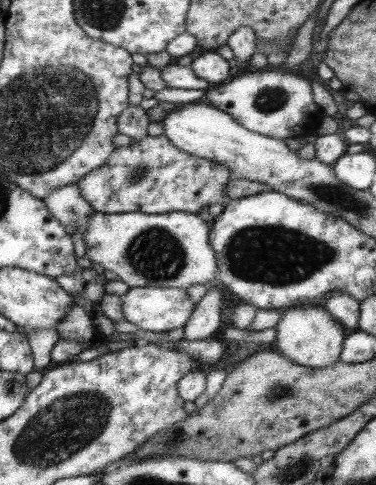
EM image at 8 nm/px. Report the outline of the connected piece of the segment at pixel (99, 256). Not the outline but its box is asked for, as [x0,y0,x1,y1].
[84,212,216,288]

